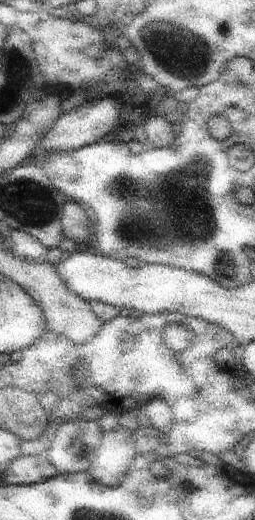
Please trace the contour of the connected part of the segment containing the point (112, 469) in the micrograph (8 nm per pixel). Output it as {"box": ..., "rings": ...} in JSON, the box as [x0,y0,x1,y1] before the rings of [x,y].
{"box":[89,425,137,487],"rings":[[[122,425],[104,430],[101,446],[89,473],[96,481],[116,487],[128,475],[137,455],[134,431]]]}

